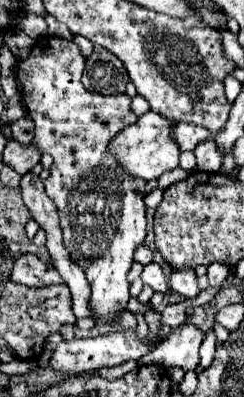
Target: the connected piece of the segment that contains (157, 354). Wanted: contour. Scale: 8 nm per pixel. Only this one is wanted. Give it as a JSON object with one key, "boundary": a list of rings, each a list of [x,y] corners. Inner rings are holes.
{"boundary":[[[183,323],[175,331],[171,331],[161,343],[157,343],[151,349],[151,353],[141,357],[137,363],[139,365],[157,363],[165,369],[171,367],[181,367],[185,371],[195,369],[199,363],[201,341],[203,341],[203,331],[191,323]]]}

